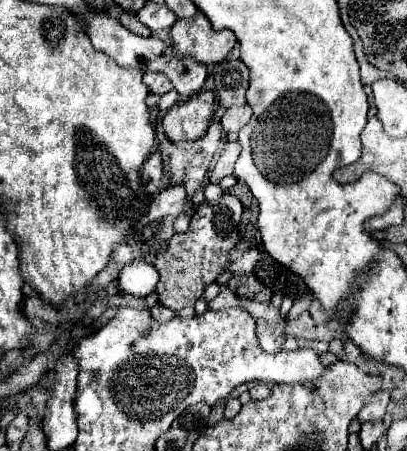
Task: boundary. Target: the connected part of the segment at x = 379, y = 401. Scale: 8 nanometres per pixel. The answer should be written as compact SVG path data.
M378 391L378 393L362 407L362 411L358 413L358 419L360 419L362 423L366 423L366 421L380 421L380 419L384 417L384 413L386 413L388 401L390 401L390 393L388 393L388 391Z

